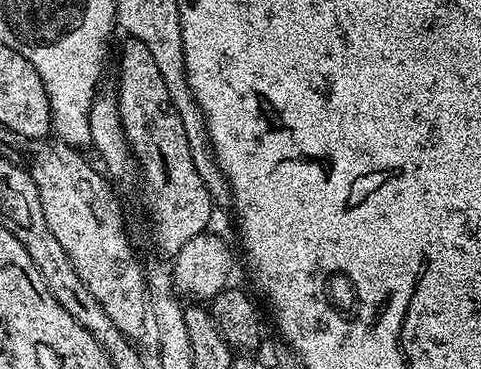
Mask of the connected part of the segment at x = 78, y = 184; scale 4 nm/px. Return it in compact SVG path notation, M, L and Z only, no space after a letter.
M44 141L37 147L40 148L32 159L30 172L51 232L58 237L86 288L90 289L121 333L129 337L142 334L144 323L146 327L150 319L146 271L143 266L140 268L132 252L132 243L124 232L120 207L108 188L109 180L99 170L96 172L80 156L83 154L77 148L67 143Z

